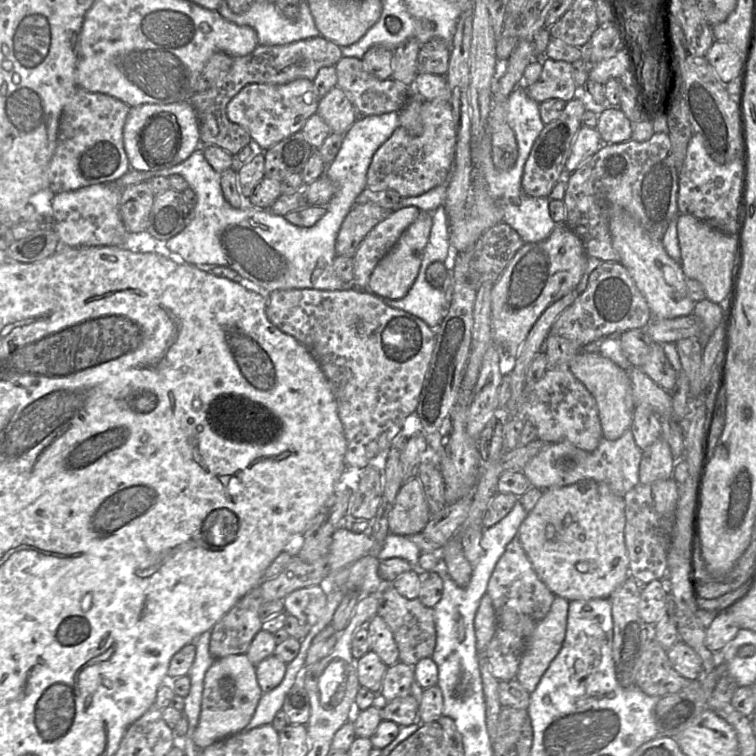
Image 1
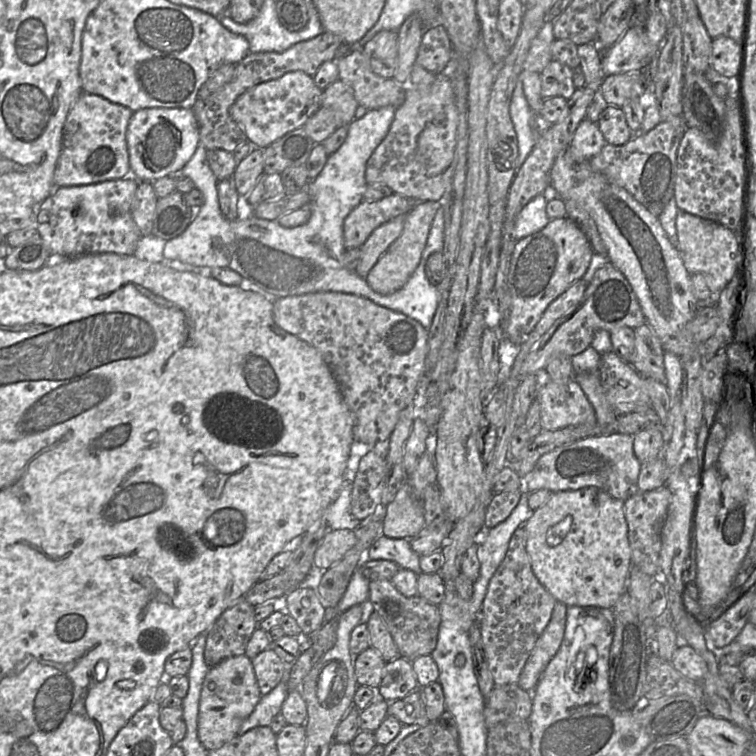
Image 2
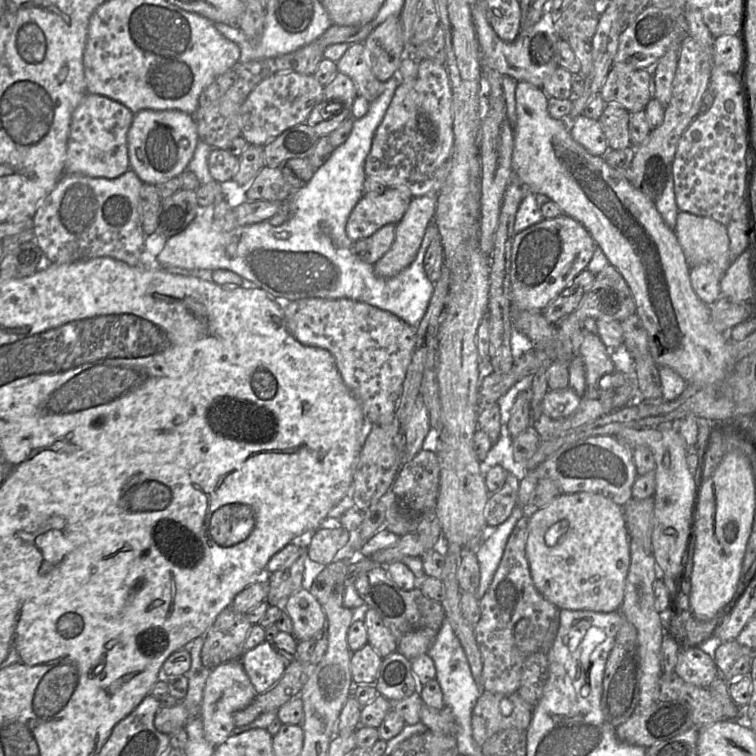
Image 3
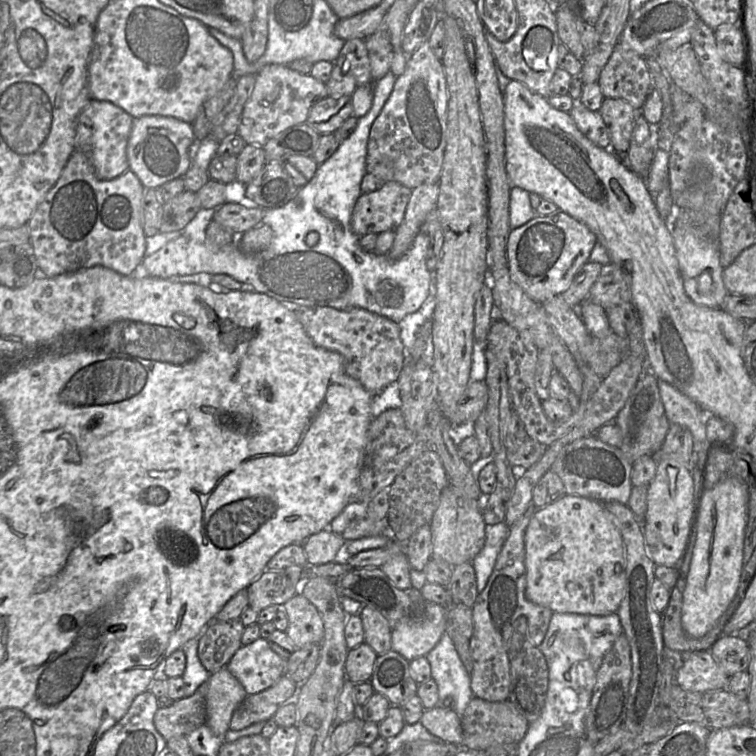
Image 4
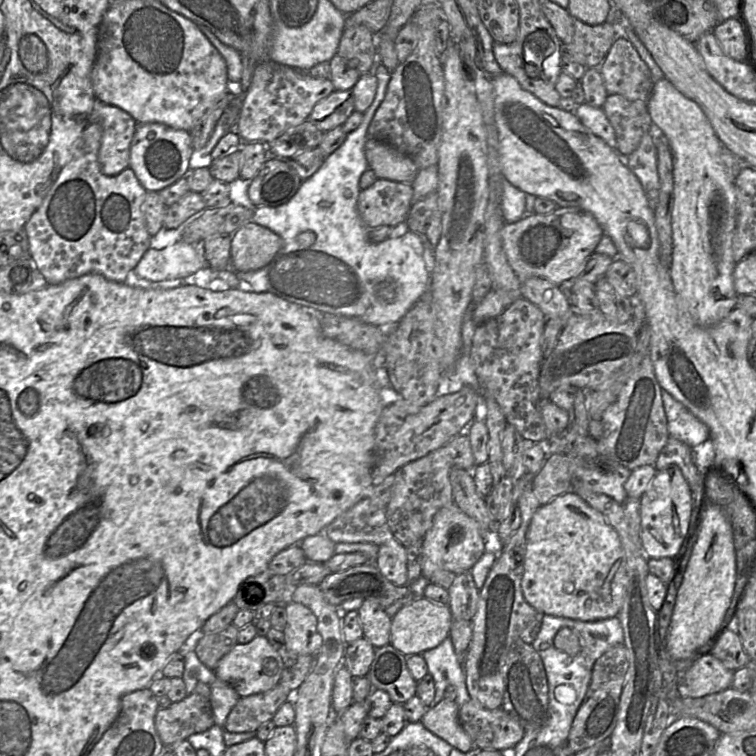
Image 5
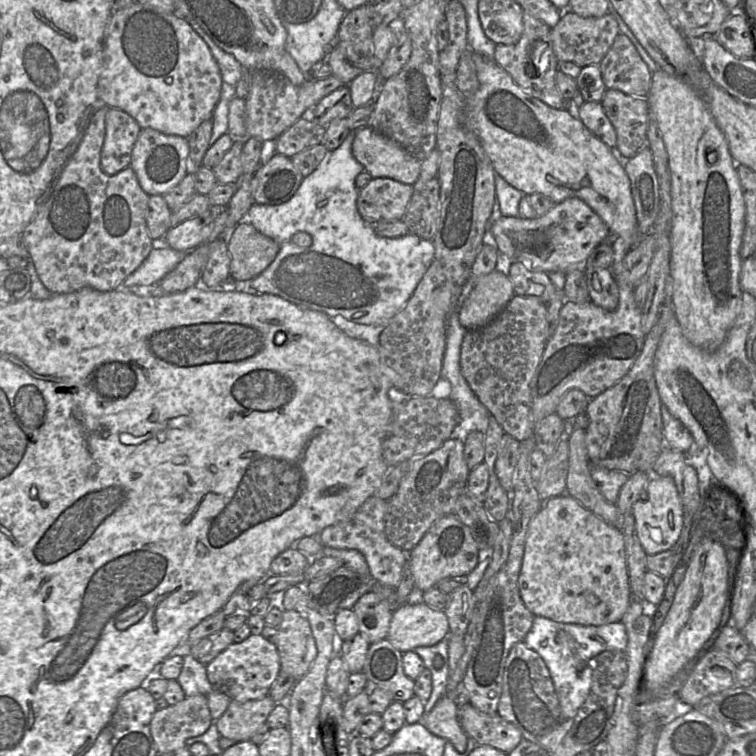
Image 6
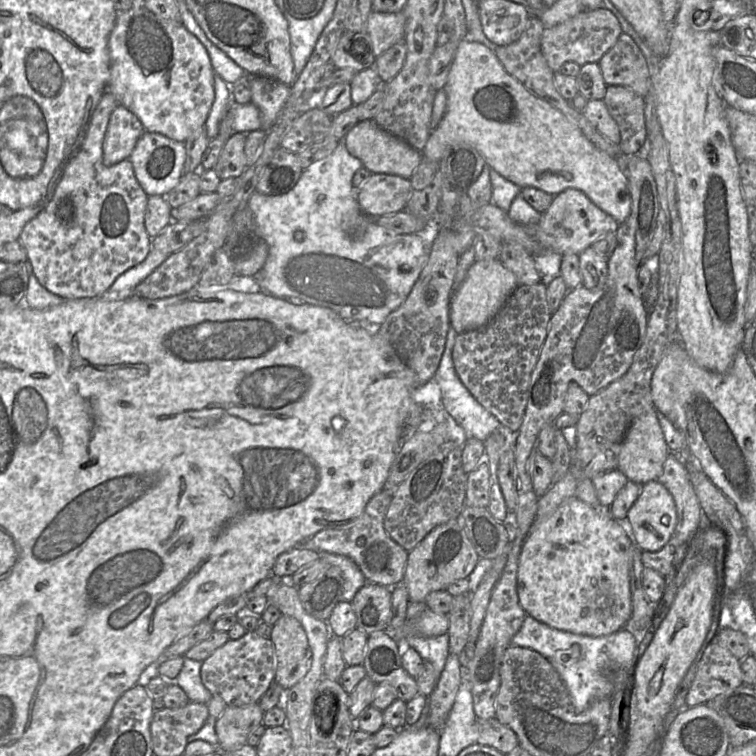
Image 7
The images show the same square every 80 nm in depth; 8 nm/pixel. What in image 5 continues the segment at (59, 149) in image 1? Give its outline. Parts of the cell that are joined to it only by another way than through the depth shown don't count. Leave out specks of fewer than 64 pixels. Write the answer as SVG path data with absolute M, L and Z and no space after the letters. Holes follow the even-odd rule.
M95 98L89 115L89 123L97 123L102 128L98 163L101 172L114 176L129 167L130 147L137 122L124 110Z

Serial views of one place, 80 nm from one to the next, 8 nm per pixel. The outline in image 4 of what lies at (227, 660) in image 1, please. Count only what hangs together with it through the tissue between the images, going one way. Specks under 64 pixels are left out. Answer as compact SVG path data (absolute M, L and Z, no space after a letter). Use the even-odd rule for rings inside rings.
M226 667L211 674L206 695L206 725L223 741L234 711L247 696L242 684Z

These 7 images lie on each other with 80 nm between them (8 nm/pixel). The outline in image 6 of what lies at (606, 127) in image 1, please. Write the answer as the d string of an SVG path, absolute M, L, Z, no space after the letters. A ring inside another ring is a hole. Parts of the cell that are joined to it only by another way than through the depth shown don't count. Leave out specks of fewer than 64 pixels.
M606 89L601 101L604 112L615 128L616 148L626 159L634 157L647 145L649 106L647 99Z

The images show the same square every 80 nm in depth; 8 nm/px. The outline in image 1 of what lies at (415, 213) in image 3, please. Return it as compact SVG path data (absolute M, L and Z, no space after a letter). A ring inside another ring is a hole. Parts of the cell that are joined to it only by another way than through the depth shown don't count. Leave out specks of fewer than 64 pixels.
M421 211L417 219L402 233L391 250L373 270L368 290L381 299L399 300L405 297L419 273L422 256L427 246L432 228L432 214Z

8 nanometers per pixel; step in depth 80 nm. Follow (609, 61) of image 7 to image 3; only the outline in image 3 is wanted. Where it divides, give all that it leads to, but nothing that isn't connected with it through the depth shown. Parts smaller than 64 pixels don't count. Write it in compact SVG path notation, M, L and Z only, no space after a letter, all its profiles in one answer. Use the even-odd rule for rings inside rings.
M614 63L600 91L605 103L616 103L630 113L643 111L653 97L650 69Z

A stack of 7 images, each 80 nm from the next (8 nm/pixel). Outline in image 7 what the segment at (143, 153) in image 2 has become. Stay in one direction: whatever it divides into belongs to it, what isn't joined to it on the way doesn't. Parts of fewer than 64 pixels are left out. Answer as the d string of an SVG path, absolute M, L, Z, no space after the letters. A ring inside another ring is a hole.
M145 131L133 149L129 160L138 183L148 196L166 196L183 176L185 144L164 135Z

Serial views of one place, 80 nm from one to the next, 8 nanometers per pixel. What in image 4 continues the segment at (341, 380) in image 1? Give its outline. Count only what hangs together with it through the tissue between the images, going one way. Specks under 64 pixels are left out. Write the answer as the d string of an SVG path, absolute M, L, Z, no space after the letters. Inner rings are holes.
M282 302L294 311L312 342L338 353L344 360L345 372L357 380L372 396L379 393L398 376L405 365L405 347L397 323L362 308L338 310L331 307L306 307Z

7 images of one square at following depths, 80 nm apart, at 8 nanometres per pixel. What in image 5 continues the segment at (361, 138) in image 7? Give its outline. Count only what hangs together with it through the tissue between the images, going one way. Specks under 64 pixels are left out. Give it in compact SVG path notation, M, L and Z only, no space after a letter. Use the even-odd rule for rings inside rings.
M368 137L364 152L377 179L412 184L419 172L408 156L384 142Z

